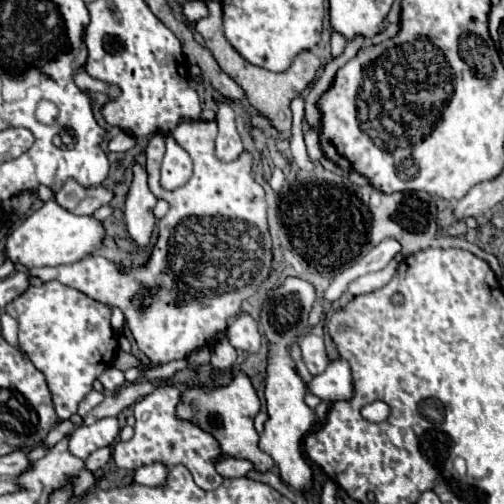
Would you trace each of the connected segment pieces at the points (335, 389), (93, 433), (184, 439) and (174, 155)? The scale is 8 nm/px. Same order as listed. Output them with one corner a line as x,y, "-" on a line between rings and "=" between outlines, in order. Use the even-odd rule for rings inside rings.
343,358
333,360
327,370
315,376
309,382
309,390
319,396
321,400
337,402
337,400
351,400
353,398
353,382
351,382
351,368
=
101,418
95,424
79,426
71,436
69,450
77,458
85,460
97,448
111,446
117,440
119,430
121,430
121,426
119,426
117,418
=
161,388
153,394
141,398
135,404
135,436
129,442
117,442
113,446
113,460
123,470
137,470
141,466
161,462
167,468
183,464
195,478
195,484
203,490
215,490
221,486
223,478
215,472
215,464
223,458
219,442
201,430
195,422
181,420
177,416
177,404
181,402
179,388
=
167,136
167,152
161,164
161,186
165,190
175,190
189,180
191,172
193,162
189,154
185,154
185,150
171,136

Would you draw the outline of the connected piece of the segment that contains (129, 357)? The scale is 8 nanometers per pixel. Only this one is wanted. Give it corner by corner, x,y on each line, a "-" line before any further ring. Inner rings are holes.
121,350
115,354
115,360
113,360
113,366
123,370
123,372
131,366
137,366
137,364
139,364
139,360
133,354
127,354
127,352
121,352

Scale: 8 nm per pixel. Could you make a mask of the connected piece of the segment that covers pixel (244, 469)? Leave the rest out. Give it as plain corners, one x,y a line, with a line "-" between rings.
231,457
225,458
223,462
217,464
217,472
223,478
239,478
239,476
245,476
249,470
251,470
249,462
241,462
240,459

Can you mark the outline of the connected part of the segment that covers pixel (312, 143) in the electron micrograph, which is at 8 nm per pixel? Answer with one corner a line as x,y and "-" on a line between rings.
307,133
306,139
305,139
305,145
306,145
309,157
312,160
319,160
320,158
323,157
323,152
319,141
319,134

